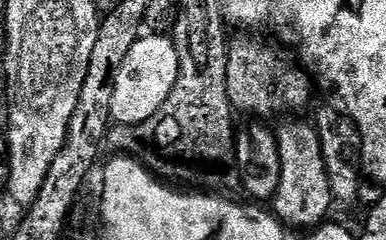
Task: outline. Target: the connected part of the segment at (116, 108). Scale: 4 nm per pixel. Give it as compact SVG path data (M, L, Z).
M166 34L143 35L128 50L128 58L124 58L124 66L120 66L120 74L116 78L116 94L112 94L110 118L114 124L139 124L160 106L172 94L172 86L176 86L178 77L178 55L174 49L173 39Z

